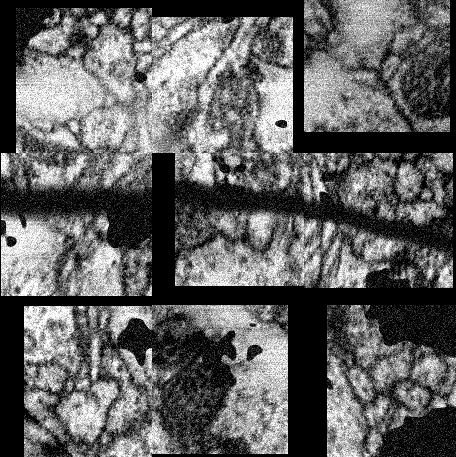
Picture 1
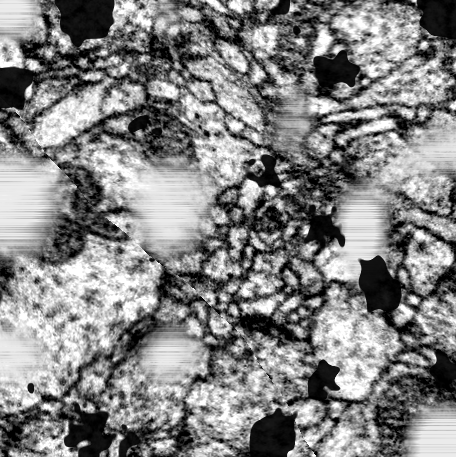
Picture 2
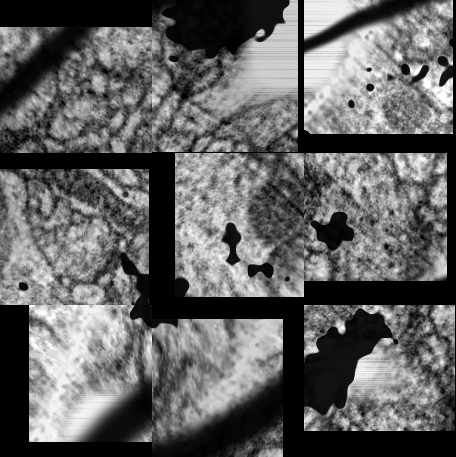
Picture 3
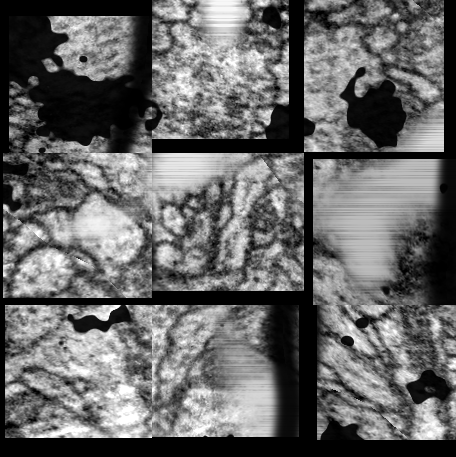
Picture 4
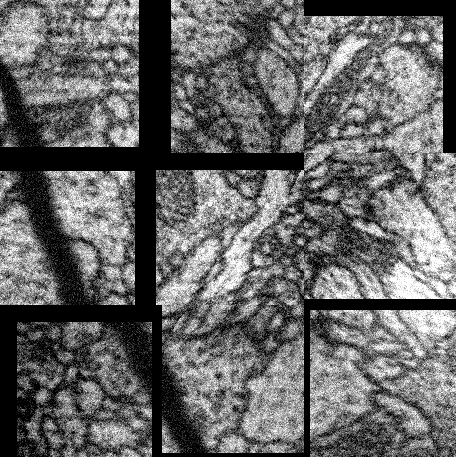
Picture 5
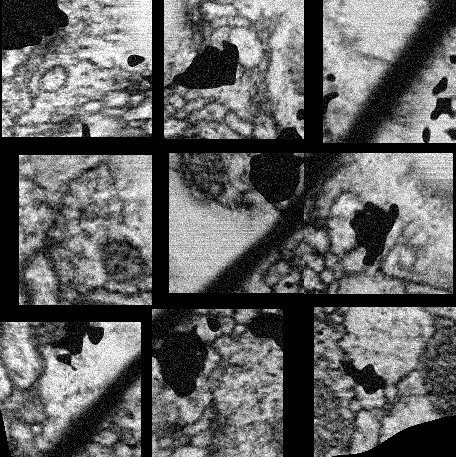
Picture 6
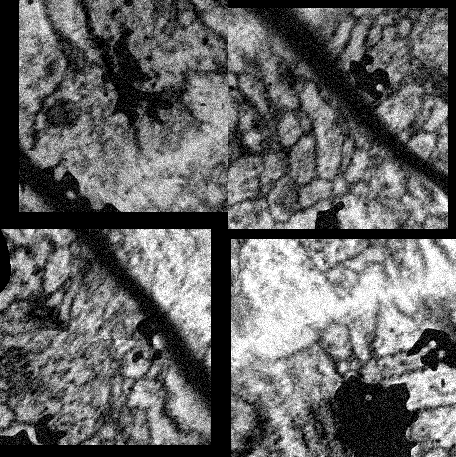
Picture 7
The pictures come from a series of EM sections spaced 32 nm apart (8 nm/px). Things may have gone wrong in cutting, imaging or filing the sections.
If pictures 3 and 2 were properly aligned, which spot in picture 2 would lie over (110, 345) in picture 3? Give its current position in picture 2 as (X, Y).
(12, 141)

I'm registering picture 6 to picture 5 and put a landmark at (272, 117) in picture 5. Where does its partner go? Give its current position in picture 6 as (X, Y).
(250, 74)

